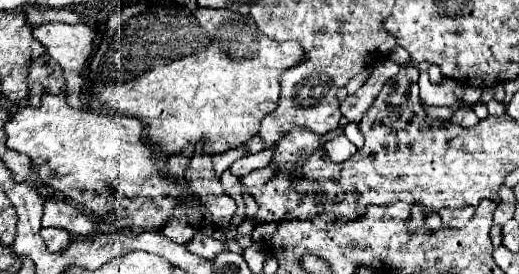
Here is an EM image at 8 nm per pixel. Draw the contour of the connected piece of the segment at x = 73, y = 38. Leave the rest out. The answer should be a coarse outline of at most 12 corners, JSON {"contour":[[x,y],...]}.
{"contour":[[89,25],[33,27],[47,53],[63,67],[67,101],[87,107],[84,72],[93,51]]}

